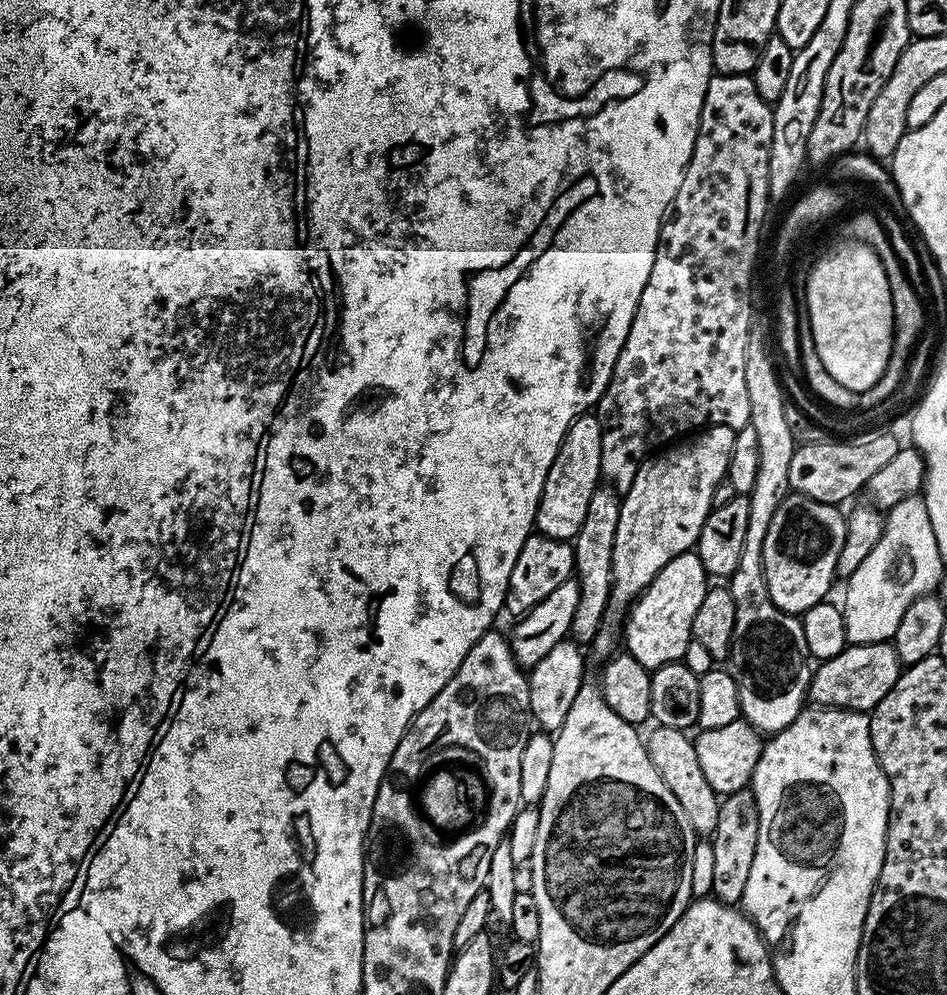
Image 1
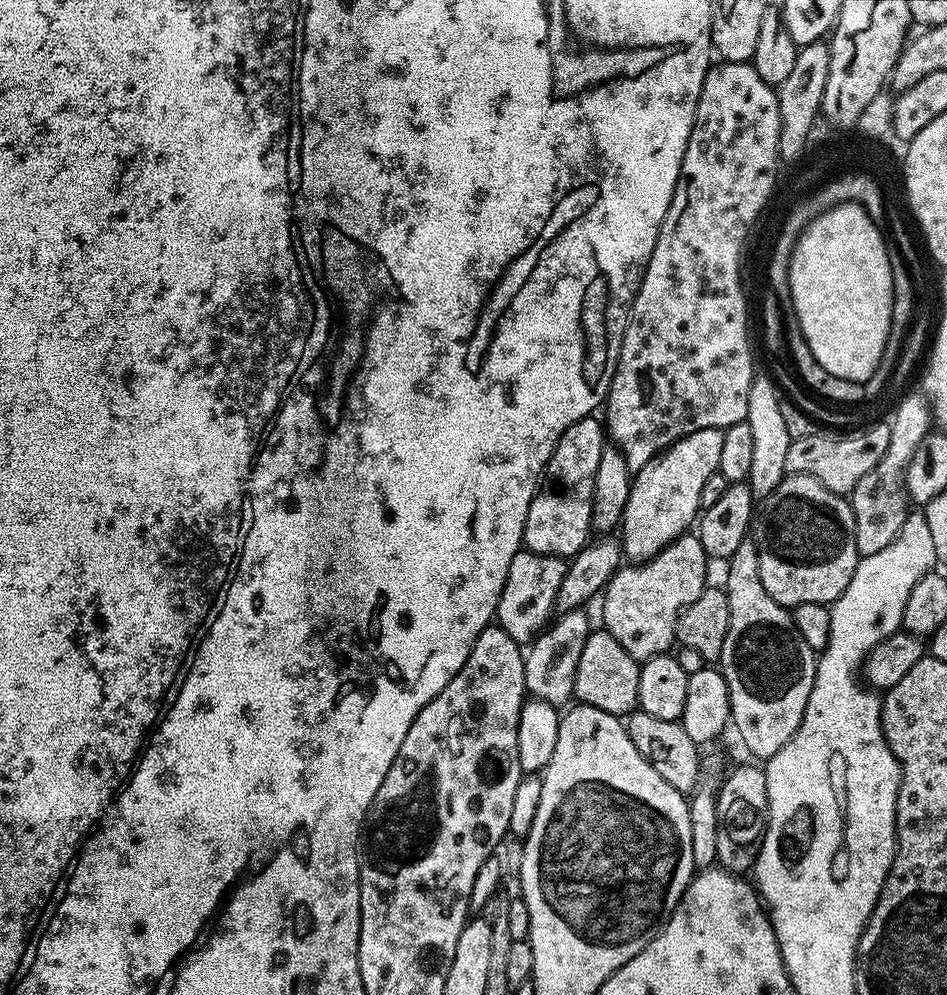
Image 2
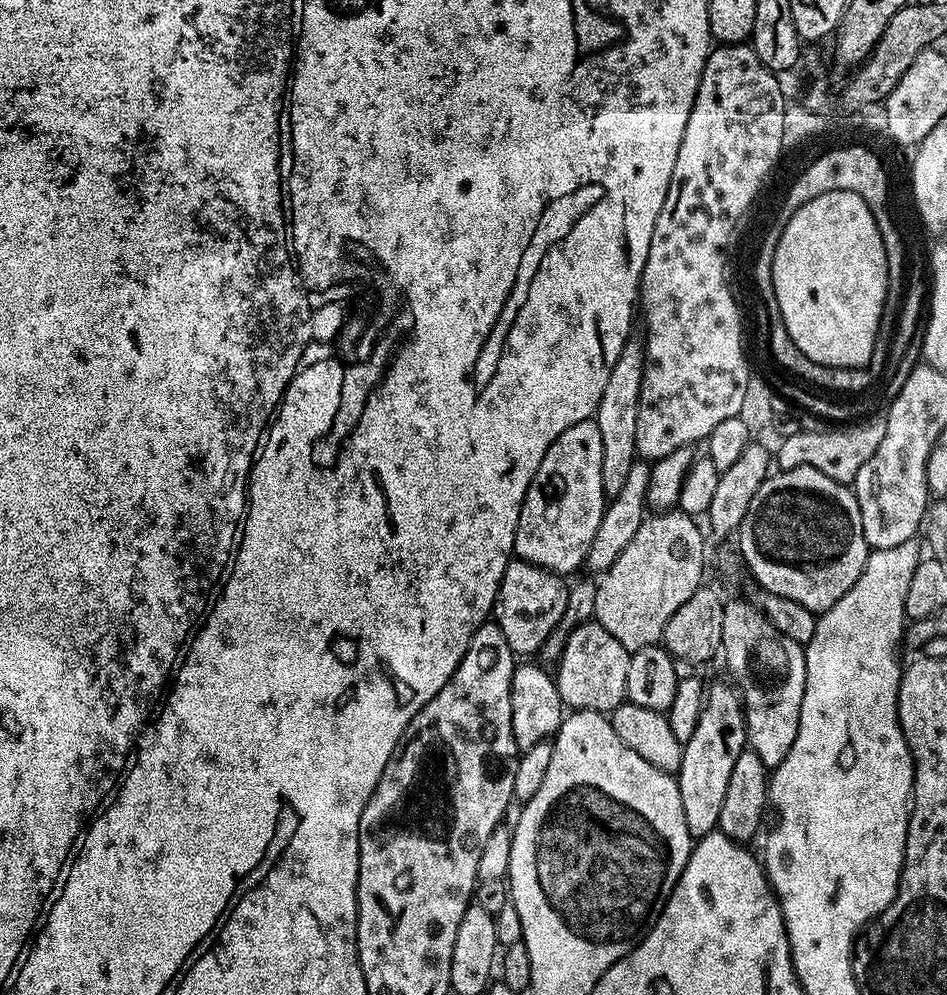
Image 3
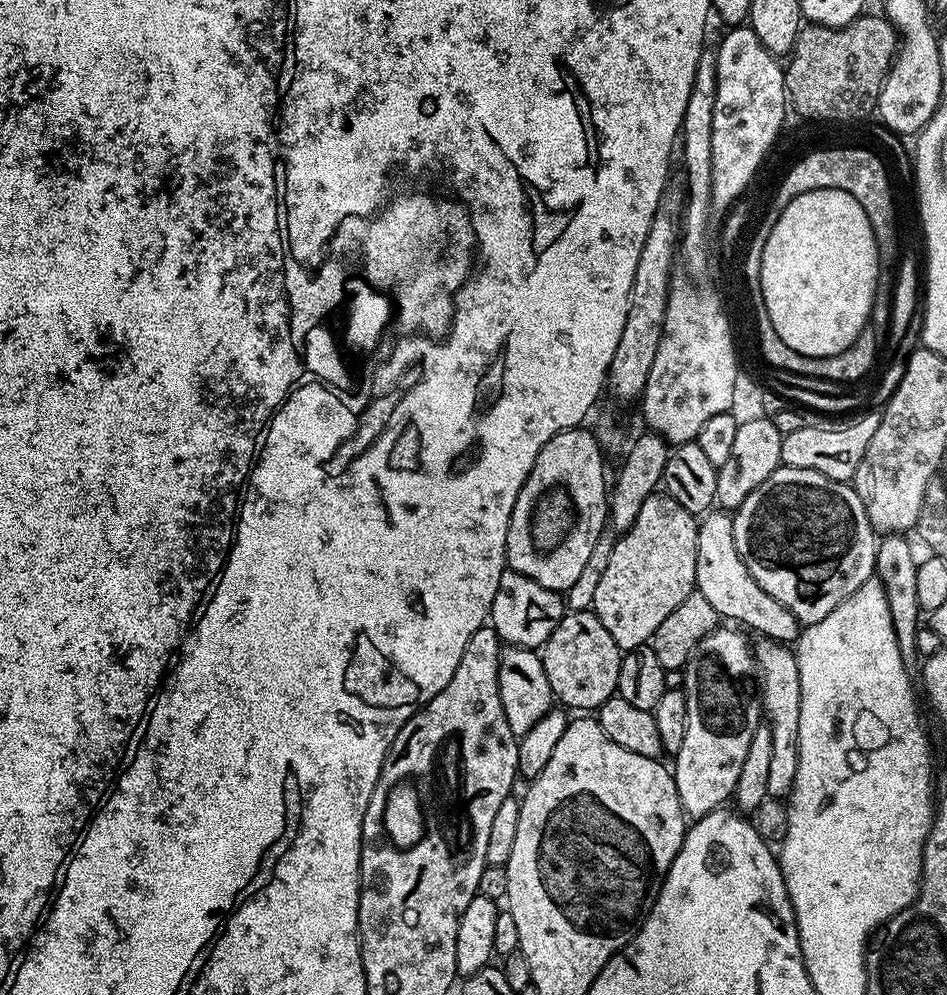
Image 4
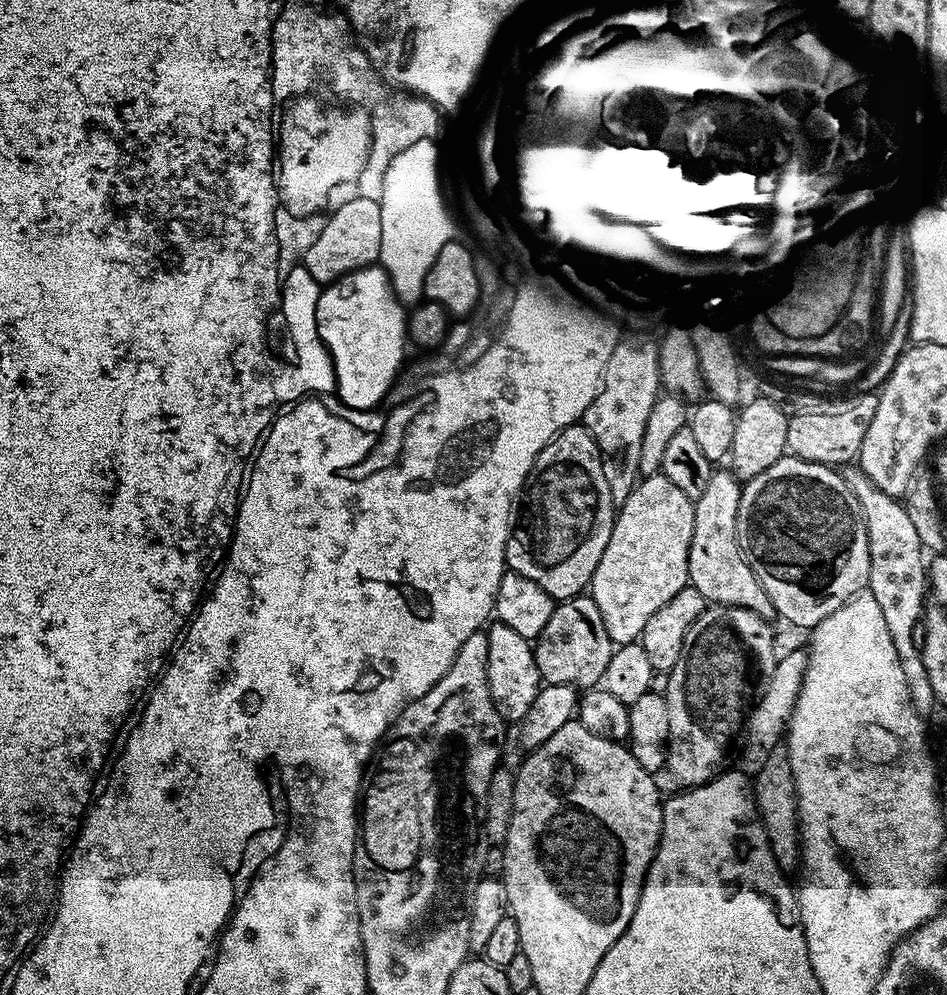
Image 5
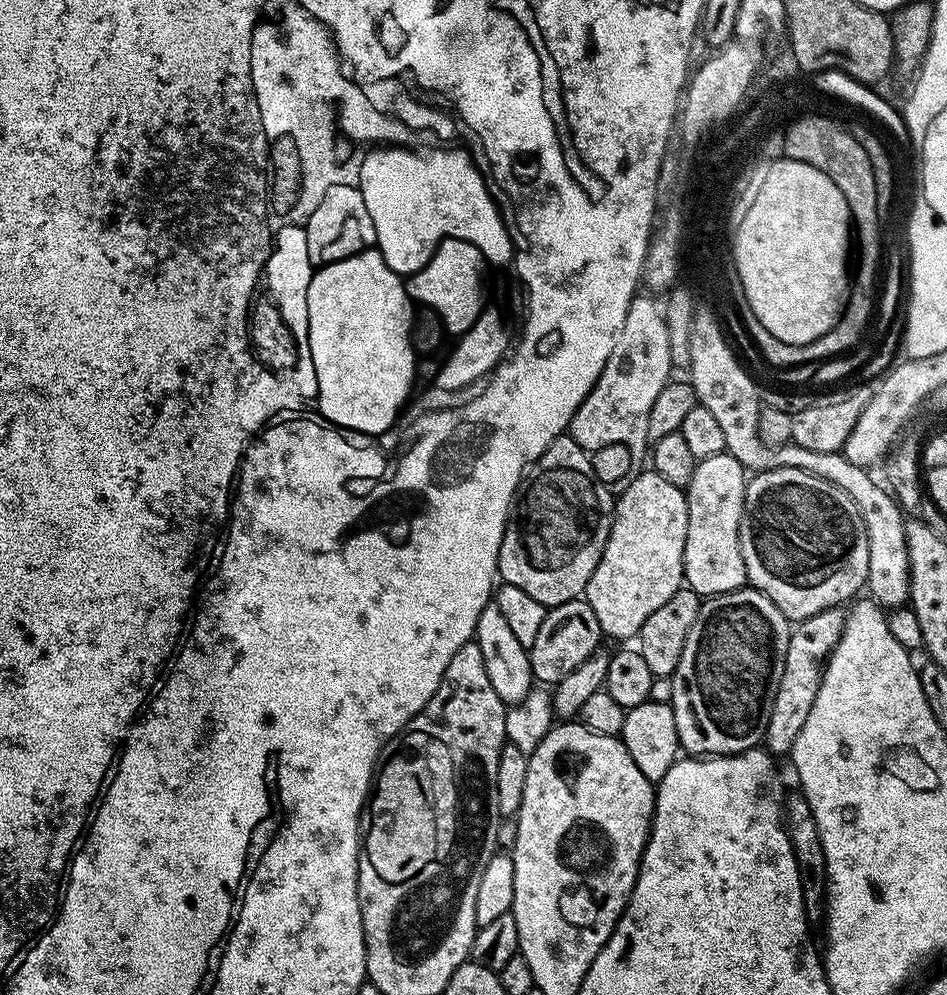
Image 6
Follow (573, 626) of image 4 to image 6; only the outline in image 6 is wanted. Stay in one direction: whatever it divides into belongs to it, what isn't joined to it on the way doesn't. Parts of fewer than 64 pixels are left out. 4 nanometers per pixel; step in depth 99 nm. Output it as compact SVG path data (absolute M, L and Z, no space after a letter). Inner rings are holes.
M571 600L549 609L541 629L538 630L534 646L529 648L533 679L537 683L554 686L601 647L600 640L602 641L603 636L598 618L587 600Z

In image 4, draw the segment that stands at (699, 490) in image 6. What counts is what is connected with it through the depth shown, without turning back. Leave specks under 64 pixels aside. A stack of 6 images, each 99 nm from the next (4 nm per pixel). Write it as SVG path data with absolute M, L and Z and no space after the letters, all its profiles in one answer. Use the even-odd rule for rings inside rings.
M709 511L699 521L695 591L700 592L702 598L707 598L710 606L714 606L725 621L735 622L745 629L753 628L756 634L777 640L780 644L791 645L800 636L800 619L790 614L790 610L786 610L778 598L770 598L770 594L766 594L766 590L754 582L754 574L750 574L742 562L742 554L738 554L738 546L734 546L732 516L727 511Z

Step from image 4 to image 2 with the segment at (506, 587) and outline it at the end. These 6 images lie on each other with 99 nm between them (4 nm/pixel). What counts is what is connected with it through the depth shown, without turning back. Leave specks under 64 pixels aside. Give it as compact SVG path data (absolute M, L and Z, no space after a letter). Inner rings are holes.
M527 550L514 554L514 562L510 562L508 577L498 598L495 623L502 630L506 630L506 634L510 634L510 638L514 638L516 644L532 644L553 619L558 590L562 586L562 578L566 578L567 573L567 563L561 557Z

